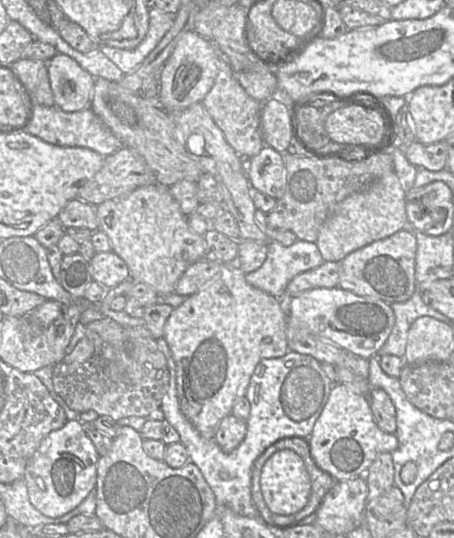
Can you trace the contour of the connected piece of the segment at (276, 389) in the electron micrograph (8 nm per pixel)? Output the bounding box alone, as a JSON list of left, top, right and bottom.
[157,338,334,518]

